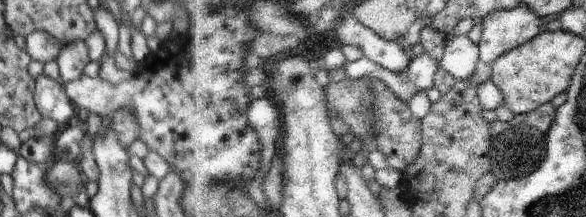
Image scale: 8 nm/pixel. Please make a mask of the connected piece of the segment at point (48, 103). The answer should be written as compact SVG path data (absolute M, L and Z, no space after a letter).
M44 73L36 79L34 88L36 109L40 111L42 118L48 117L56 121L61 129L67 127L68 121L72 119L77 109L66 95L63 83L46 77Z

